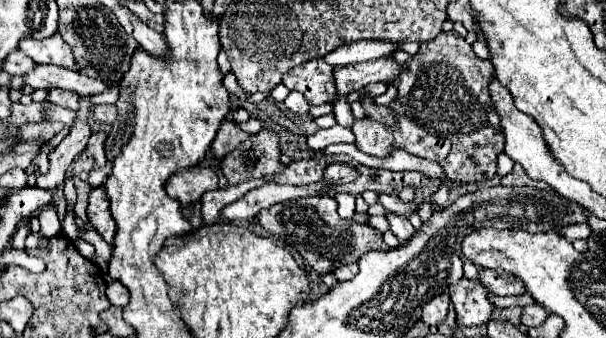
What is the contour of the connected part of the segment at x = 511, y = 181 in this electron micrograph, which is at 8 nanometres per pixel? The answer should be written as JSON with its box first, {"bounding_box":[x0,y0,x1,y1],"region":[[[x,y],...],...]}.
{"bounding_box":[501,164,551,190],"region":[[[515,164],[513,170],[511,170],[507,176],[503,176],[501,184],[503,184],[503,186],[523,186],[523,184],[525,184],[525,186],[535,186],[535,188],[539,188],[539,190],[551,190],[545,182],[531,180],[519,164]]]}

